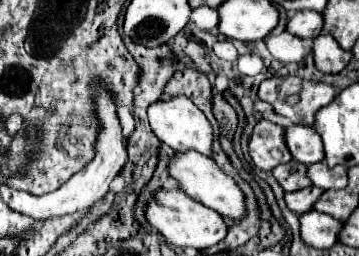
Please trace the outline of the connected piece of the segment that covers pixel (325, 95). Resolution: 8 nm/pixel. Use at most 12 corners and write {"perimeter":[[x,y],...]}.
{"perimeter":[[299,76],[261,82],[259,98],[293,124],[313,126],[337,90]]}

